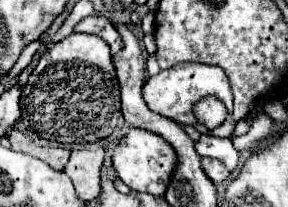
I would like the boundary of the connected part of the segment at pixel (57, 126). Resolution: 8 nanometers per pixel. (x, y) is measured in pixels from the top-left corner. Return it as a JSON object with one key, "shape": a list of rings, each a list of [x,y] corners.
{"shape":[[[71,34],[33,68],[21,92],[21,124],[45,140],[85,144],[111,136],[121,116],[121,96],[109,44],[93,34]]]}

